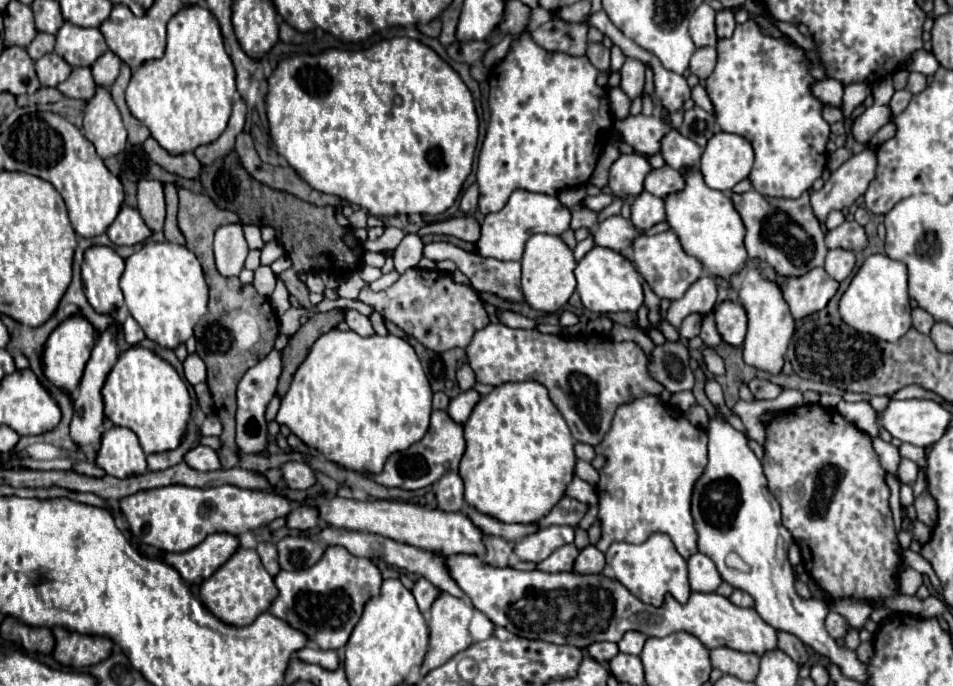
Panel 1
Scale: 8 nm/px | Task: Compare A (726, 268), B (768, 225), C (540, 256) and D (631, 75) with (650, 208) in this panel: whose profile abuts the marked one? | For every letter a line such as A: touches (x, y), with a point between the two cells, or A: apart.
A: touches (664, 209)
B: apart
C: apart
D: apart

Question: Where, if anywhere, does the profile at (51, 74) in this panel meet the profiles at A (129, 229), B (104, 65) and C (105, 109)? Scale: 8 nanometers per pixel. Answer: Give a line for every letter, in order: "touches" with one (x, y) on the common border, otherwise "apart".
A: apart
B: apart
C: apart

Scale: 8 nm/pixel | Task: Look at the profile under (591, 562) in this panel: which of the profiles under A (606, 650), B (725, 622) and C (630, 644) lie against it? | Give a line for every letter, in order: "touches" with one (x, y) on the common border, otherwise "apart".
A: apart
B: touches (587, 573)
C: apart

